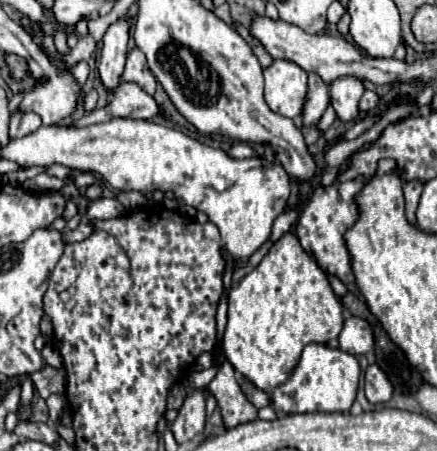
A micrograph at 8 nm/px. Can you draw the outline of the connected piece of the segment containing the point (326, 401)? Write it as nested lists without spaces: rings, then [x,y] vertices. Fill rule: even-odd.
[[[307,344],[293,376],[277,386],[271,394],[273,408],[295,414],[295,412],[349,412],[355,402],[359,386],[359,362],[353,354],[347,354],[327,344]]]

